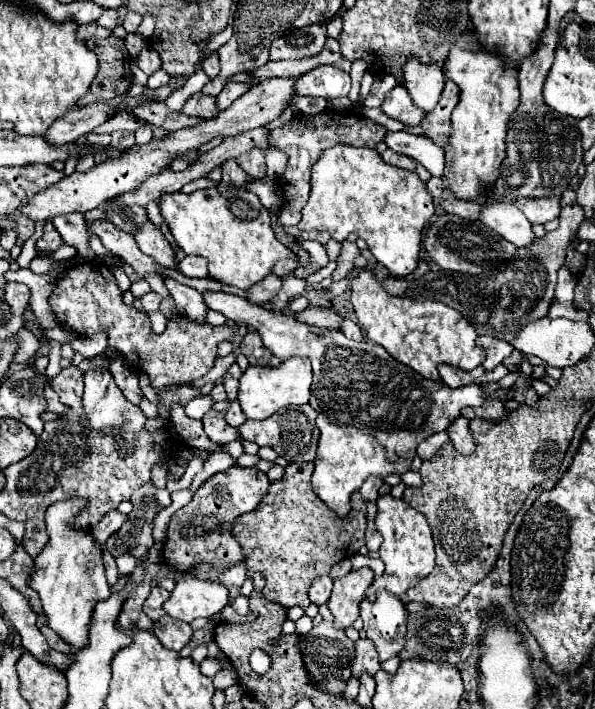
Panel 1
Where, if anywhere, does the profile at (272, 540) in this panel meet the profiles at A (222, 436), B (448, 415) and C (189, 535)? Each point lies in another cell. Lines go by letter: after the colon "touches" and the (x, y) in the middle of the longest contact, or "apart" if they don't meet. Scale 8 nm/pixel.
A: apart
B: touches (326, 503)
C: touches (241, 515)

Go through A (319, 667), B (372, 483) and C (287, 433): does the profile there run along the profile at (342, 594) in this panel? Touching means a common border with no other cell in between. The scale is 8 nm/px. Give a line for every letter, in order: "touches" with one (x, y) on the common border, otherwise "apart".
A: touches (337, 627)
B: apart
C: apart

